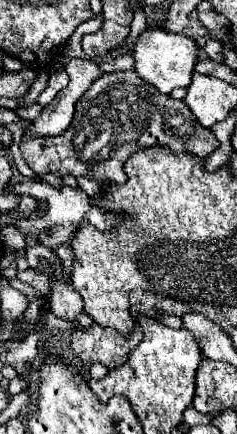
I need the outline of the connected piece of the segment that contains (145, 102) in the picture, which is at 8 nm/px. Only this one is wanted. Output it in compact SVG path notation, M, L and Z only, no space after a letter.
M134 70L110 72L92 82L92 86L76 102L76 112L70 128L48 140L22 140L20 150L24 162L38 178L48 170L58 176L84 176L104 184L124 184L126 160L144 148L168 148L174 154L192 154L206 158L220 148L218 138L200 126L182 100L174 100L156 92L144 80L138 80Z

